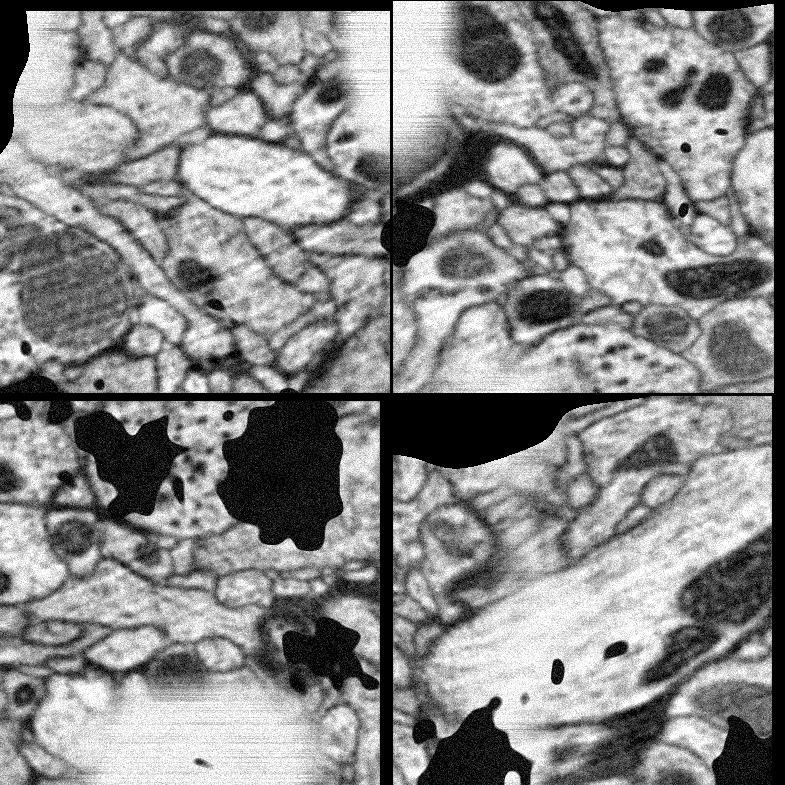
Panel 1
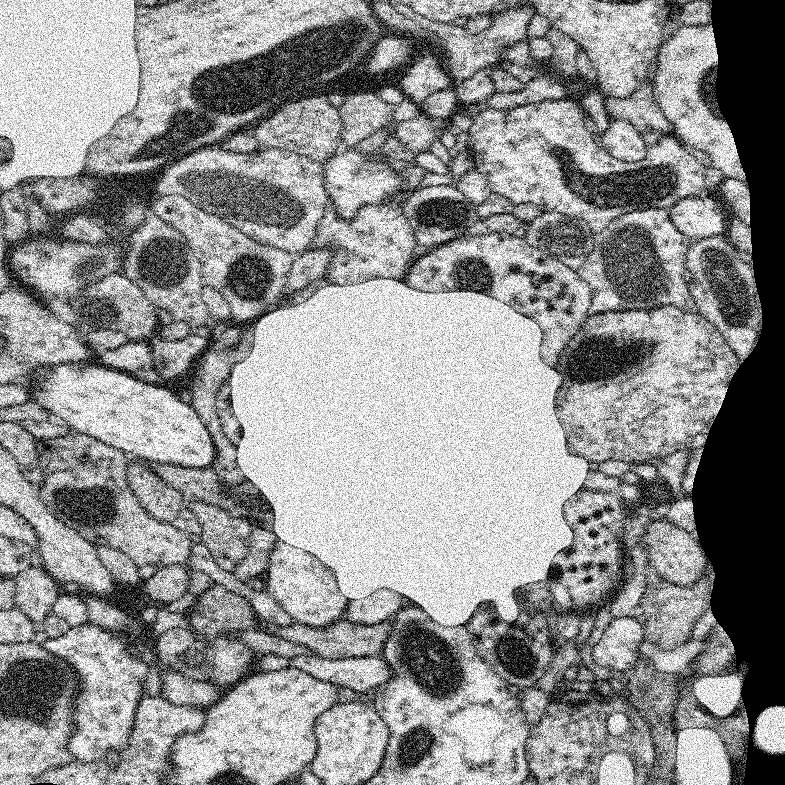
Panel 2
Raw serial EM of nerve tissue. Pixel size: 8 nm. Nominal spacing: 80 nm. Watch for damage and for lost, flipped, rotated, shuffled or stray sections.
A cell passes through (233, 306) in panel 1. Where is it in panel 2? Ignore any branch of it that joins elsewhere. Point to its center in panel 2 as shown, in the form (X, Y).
(86, 487)

